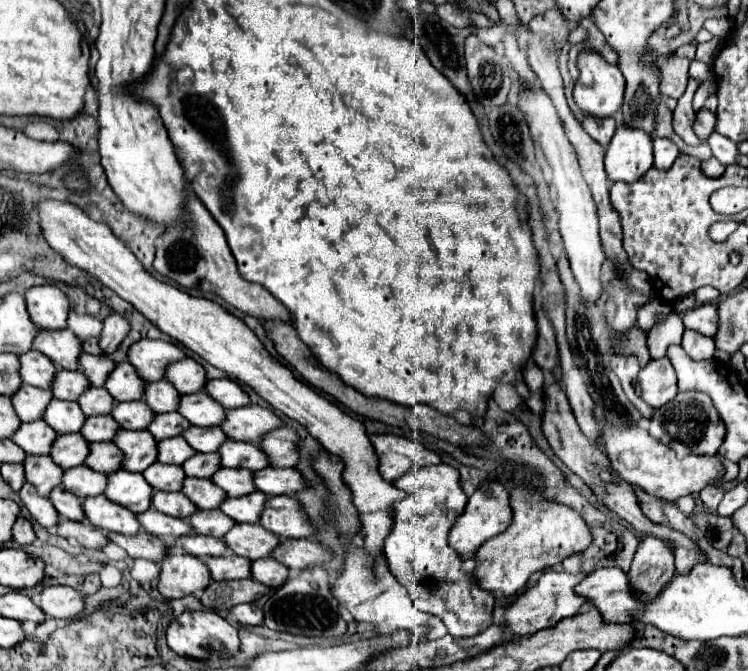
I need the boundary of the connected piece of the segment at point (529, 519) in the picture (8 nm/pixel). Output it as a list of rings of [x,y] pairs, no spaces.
[[[523,487],[511,491],[511,525],[507,527],[507,531],[485,541],[477,549],[475,569],[471,575],[475,583],[485,591],[511,597],[527,585],[529,577],[535,571],[553,567],[561,563],[565,557],[581,553],[591,543],[591,533],[585,521],[573,509],[567,509],[565,505],[557,505],[553,501],[545,501],[545,497],[541,497],[539,491],[535,491],[535,499],[531,503],[525,503],[523,499],[531,493],[531,489]]]

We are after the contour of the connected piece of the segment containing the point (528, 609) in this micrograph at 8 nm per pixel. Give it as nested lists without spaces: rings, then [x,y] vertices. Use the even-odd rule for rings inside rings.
[[[547,571],[541,575],[541,579],[529,587],[523,595],[519,595],[507,609],[505,609],[505,617],[501,621],[501,625],[505,627],[505,631],[509,631],[511,635],[523,637],[523,635],[533,635],[541,629],[549,629],[553,625],[557,625],[561,619],[565,617],[573,617],[575,613],[581,611],[581,607],[589,601],[587,597],[575,593],[575,587],[587,577],[589,573],[557,573],[557,571]]]

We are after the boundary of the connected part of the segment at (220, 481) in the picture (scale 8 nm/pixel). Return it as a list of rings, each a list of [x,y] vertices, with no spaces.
[[[221,467],[211,481],[221,487],[229,497],[241,497],[245,493],[253,493],[253,481],[251,481],[251,471],[249,469],[227,469]]]

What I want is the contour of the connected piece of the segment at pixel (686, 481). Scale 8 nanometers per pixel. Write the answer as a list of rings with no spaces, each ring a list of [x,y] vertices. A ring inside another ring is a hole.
[[[601,417],[601,421],[605,425],[601,443],[607,451],[609,465],[611,465],[611,473],[607,473],[607,471],[601,473],[601,477],[605,481],[623,479],[627,483],[639,485],[645,493],[659,497],[659,499],[665,499],[665,501],[675,501],[683,495],[697,495],[709,483],[713,483],[713,481],[721,483],[723,481],[725,467],[715,455],[711,455],[711,457],[689,455],[685,459],[677,459],[673,449],[669,449],[661,441],[653,439],[645,427],[637,425],[633,429],[613,429],[603,417]]]

